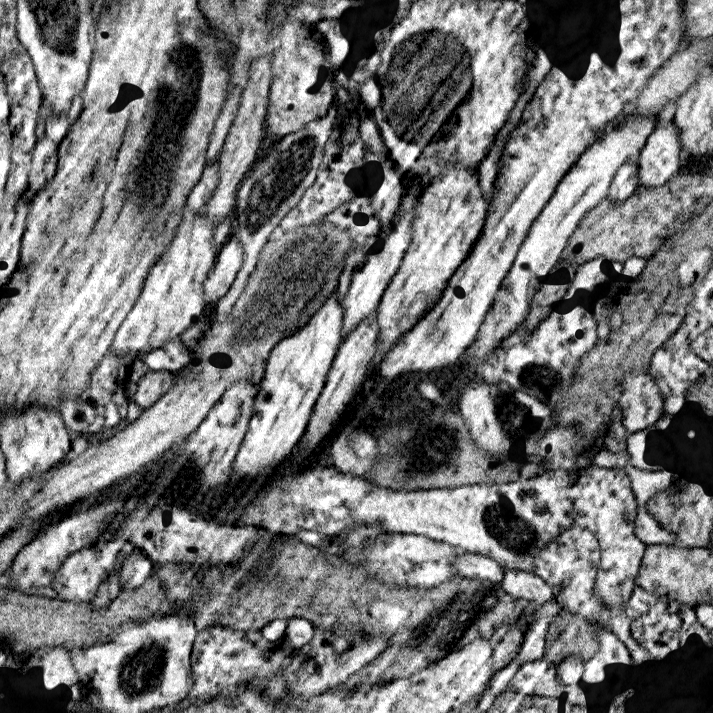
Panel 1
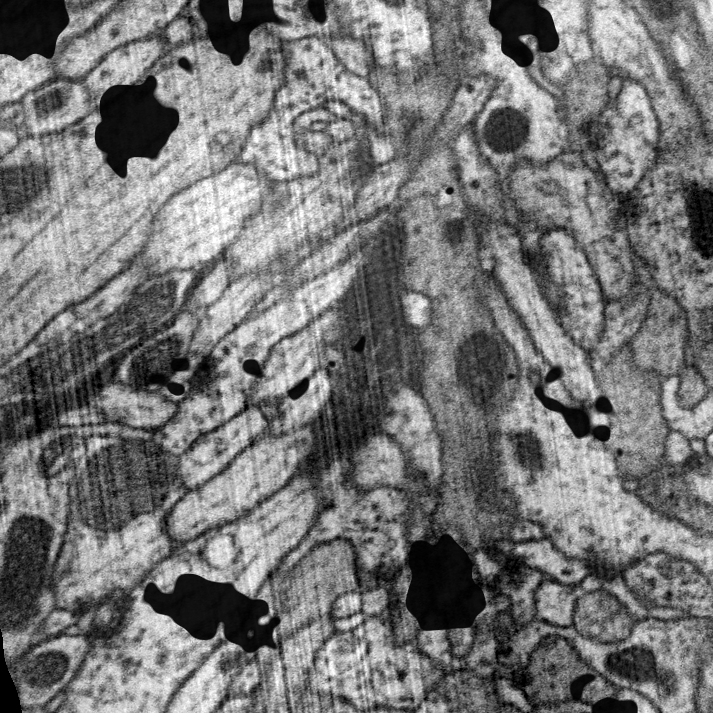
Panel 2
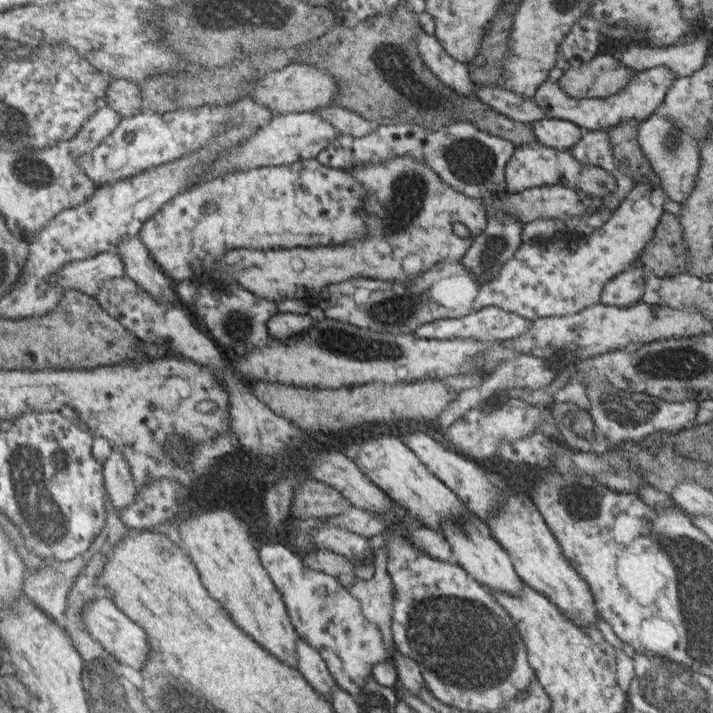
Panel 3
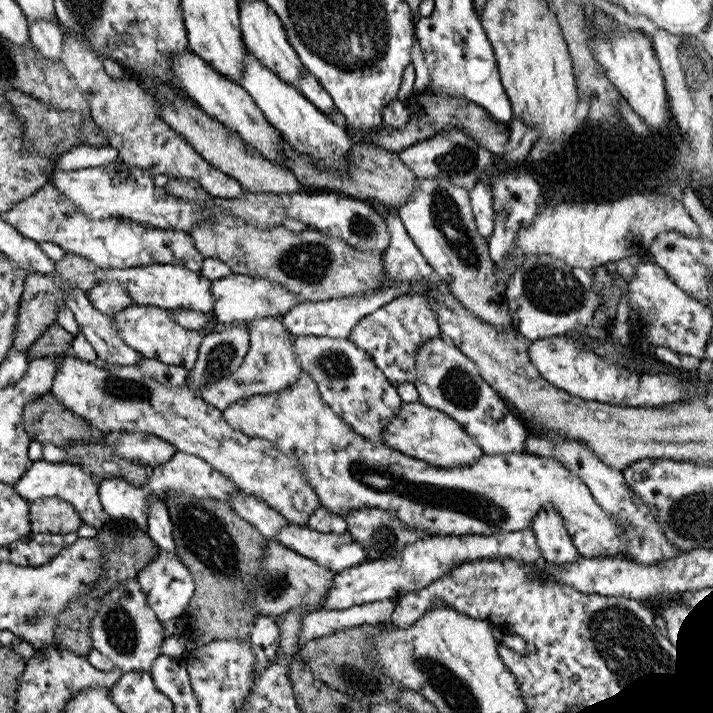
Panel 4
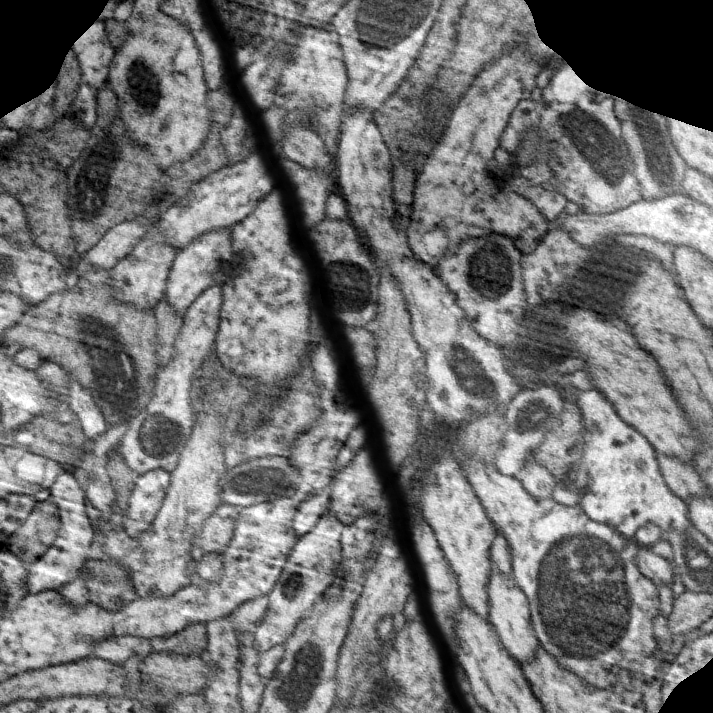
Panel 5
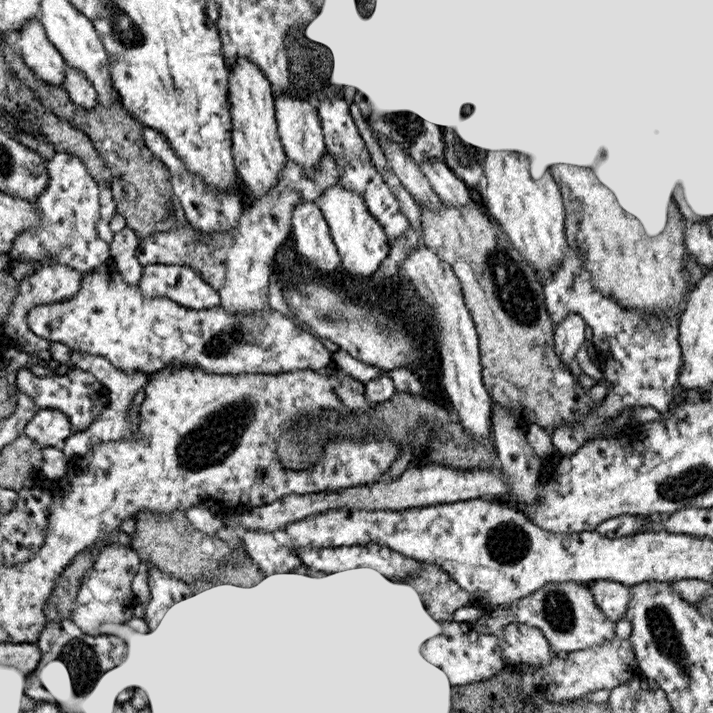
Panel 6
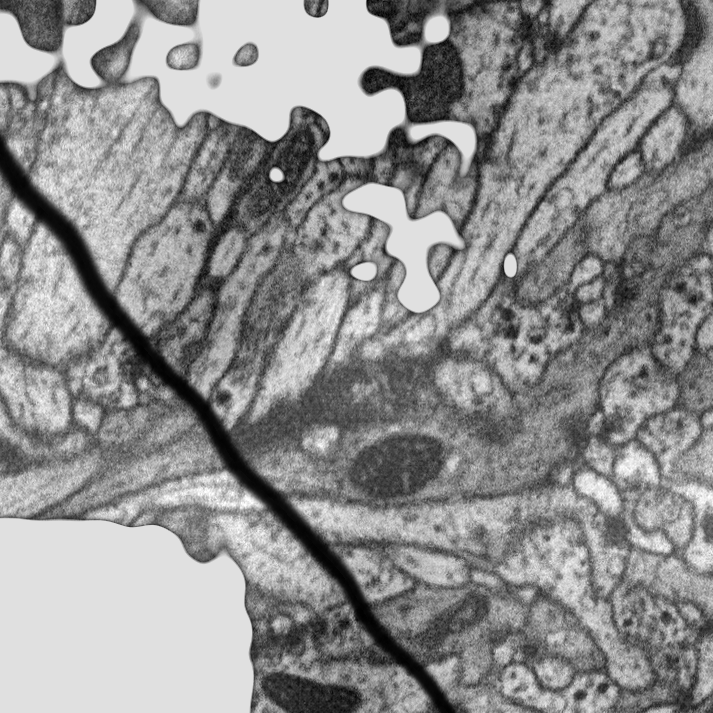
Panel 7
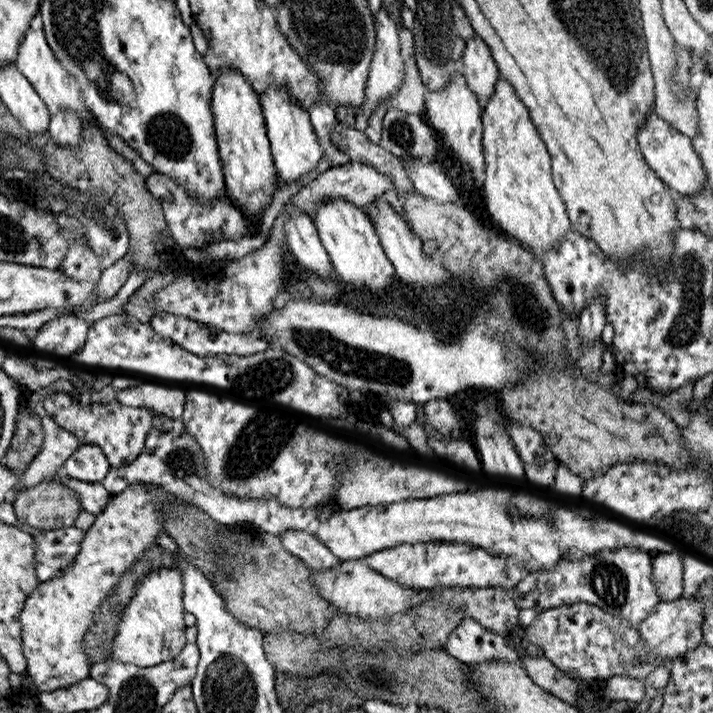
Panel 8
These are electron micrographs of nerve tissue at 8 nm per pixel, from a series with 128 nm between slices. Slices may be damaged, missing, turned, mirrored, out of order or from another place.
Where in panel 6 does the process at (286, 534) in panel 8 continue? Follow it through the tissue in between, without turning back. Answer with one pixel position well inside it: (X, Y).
(277, 561)

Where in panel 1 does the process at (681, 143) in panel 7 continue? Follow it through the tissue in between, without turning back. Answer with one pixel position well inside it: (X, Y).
(658, 161)

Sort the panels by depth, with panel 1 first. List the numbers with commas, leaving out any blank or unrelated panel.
1, 7, 2, 6, 8, 3, 5, 4

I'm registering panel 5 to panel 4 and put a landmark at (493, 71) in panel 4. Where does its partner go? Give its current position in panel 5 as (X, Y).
(641, 433)

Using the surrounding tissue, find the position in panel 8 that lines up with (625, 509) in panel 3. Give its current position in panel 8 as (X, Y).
(132, 111)

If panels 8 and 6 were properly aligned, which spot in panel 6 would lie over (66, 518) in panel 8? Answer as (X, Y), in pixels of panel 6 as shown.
(29, 481)

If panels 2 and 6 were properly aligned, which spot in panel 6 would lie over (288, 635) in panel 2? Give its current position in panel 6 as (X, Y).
(107, 161)

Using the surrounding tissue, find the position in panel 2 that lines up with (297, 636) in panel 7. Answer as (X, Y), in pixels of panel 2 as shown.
(635, 210)

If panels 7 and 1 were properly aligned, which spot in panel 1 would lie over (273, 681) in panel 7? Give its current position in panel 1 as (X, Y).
(260, 691)

